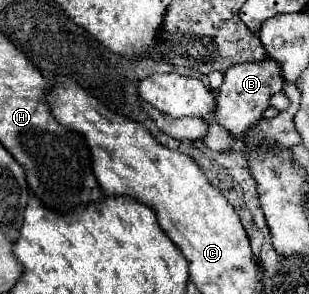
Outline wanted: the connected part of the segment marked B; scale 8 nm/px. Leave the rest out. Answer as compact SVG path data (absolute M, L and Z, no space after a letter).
M265 58L259 64L239 64L229 68L223 74L223 84L219 88L219 106L217 106L217 122L223 124L229 134L243 136L249 126L261 120L263 110L269 108L269 98L281 92L283 82L279 76L279 68L271 58Z

